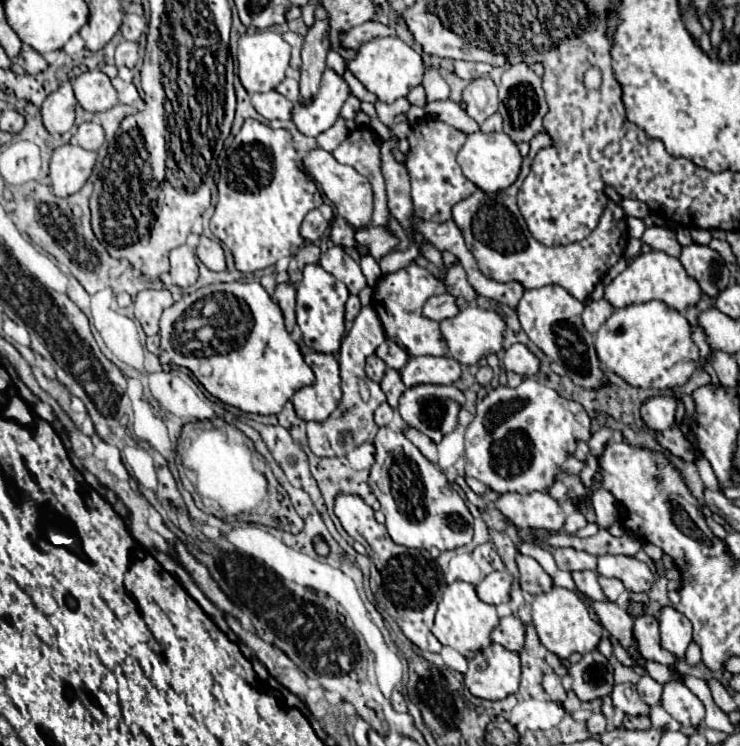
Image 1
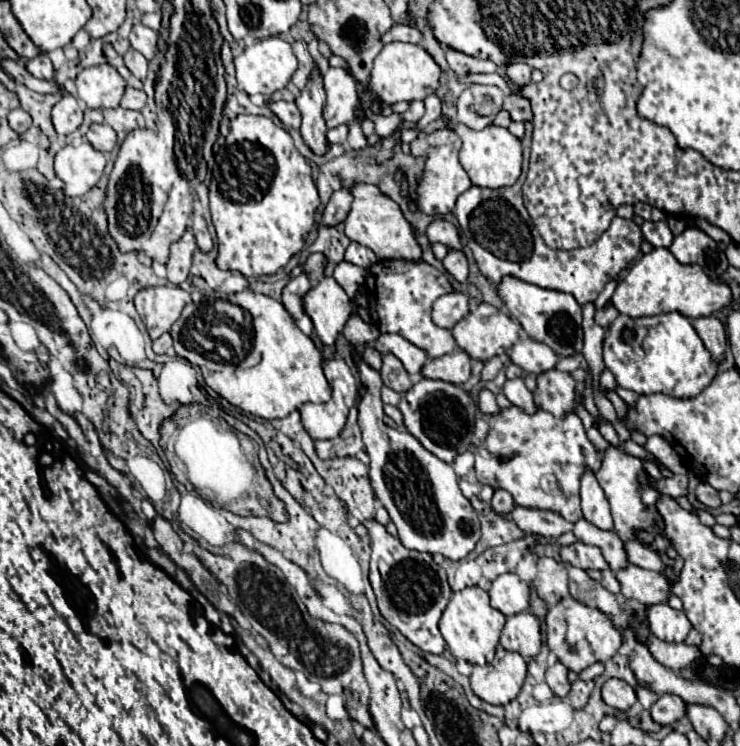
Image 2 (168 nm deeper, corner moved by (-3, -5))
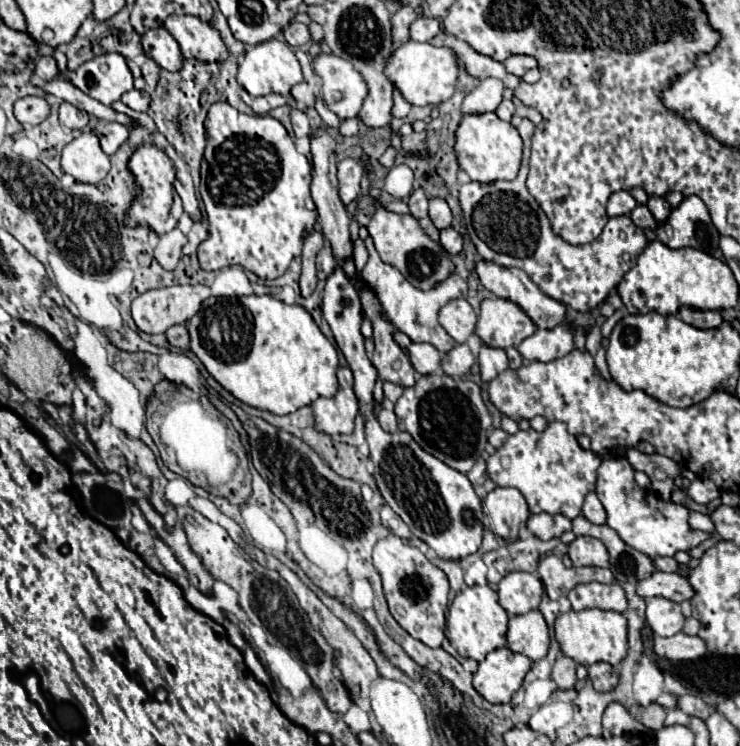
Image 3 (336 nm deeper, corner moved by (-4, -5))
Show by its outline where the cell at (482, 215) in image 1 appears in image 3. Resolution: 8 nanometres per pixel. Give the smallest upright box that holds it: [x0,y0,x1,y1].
[459,118,647,312]

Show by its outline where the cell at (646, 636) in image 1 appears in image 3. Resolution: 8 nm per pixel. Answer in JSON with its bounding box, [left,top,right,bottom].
[653,632,707,662]

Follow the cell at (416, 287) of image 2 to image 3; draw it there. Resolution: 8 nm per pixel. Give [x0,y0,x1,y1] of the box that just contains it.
[361,238,467,354]

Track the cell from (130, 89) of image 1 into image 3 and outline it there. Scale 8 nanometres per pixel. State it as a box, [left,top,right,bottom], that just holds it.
[121,90,149,112]

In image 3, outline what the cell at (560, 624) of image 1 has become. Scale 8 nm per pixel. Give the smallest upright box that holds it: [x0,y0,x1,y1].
[555,610,627,666]

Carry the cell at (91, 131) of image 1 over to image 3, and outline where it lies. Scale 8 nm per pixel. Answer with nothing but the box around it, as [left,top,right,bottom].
[95,122,129,154]

